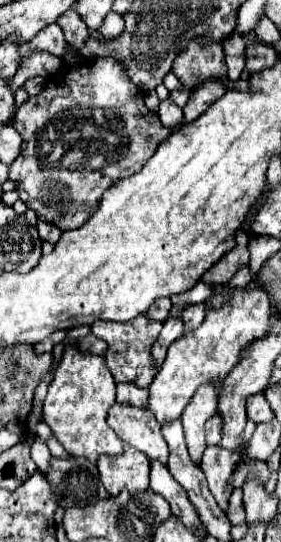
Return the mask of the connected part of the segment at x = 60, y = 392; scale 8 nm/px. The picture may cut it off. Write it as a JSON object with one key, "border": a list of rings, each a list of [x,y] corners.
{"border":[[[66,345],[64,355],[54,371],[44,399],[44,421],[52,429],[58,443],[76,457],[86,457],[96,463],[100,455],[122,455],[122,441],[108,427],[106,413],[116,399],[116,383],[110,375],[106,359],[80,351],[76,345]]]}

